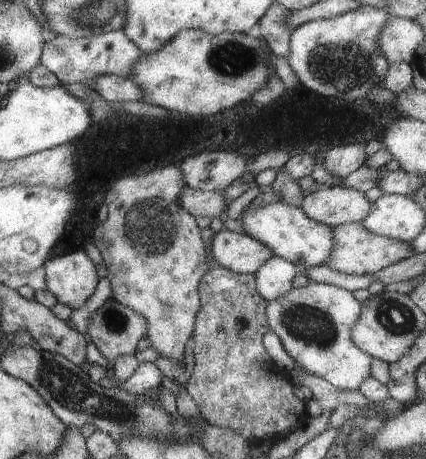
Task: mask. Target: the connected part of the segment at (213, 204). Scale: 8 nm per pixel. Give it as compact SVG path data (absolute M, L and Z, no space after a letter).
M185 186L180 191L180 205L191 217L219 217L226 206L225 191L203 191Z

